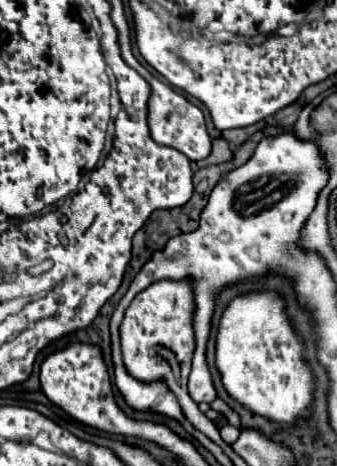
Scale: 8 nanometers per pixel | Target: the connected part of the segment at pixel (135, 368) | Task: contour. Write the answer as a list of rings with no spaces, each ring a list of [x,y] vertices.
[[[161,280],[149,286],[145,292],[139,292],[131,306],[125,312],[125,318],[119,328],[121,336],[121,354],[123,364],[127,372],[137,378],[139,382],[155,382],[163,380],[169,390],[179,398],[181,410],[185,418],[193,424],[195,430],[203,432],[207,438],[211,438],[217,446],[223,446],[225,442],[219,436],[219,430],[213,426],[211,420],[205,418],[205,414],[197,408],[197,404],[191,400],[187,392],[187,378],[191,372],[191,358],[195,350],[195,338],[193,338],[193,284],[191,282],[171,282]]]

